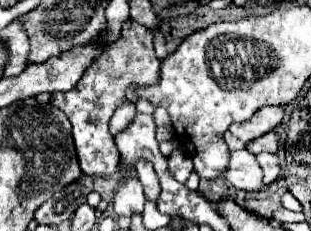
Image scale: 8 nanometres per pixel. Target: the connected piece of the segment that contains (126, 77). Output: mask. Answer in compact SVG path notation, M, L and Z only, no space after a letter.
M126 21L124 27L122 27L120 39L116 43L106 45L104 53L92 61L92 65L84 71L84 75L76 83L76 87L72 91L68 91L68 93L54 93L52 103L56 107L60 107L66 113L66 117L70 119L70 123L72 123L72 137L74 137L74 145L76 145L78 163L80 163L80 169L86 175L108 177L108 175L114 175L116 169L118 169L118 155L116 155L116 147L114 147L114 137L108 133L108 119L112 117L112 111L122 103L122 99L126 95L126 89L132 83L136 83L136 85L154 85L158 81L160 63L158 63L158 57L154 53L152 37L154 37L152 31L148 31L146 27L142 27L142 25L134 23L134 21Z

